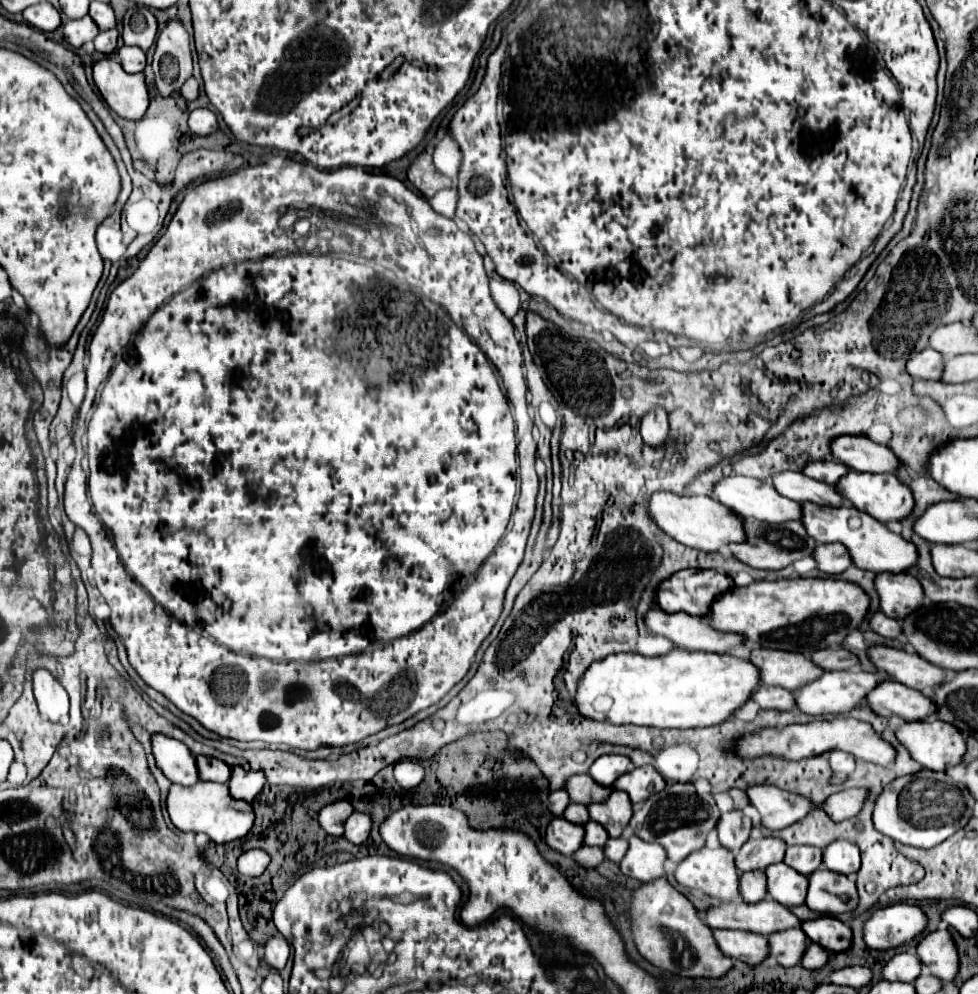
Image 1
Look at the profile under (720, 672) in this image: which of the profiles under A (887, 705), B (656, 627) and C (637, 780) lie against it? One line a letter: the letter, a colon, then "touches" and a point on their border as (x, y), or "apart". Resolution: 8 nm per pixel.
A: apart
B: touches (699, 650)
C: apart

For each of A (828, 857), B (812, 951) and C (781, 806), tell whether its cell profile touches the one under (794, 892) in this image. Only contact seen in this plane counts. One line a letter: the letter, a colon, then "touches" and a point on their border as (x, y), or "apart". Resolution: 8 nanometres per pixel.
A: apart
B: apart
C: apart

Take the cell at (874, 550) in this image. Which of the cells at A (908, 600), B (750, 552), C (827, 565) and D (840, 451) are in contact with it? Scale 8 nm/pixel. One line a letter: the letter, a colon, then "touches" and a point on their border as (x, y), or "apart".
A: touches (890, 572)
B: touches (806, 532)
C: touches (842, 545)
D: apart

